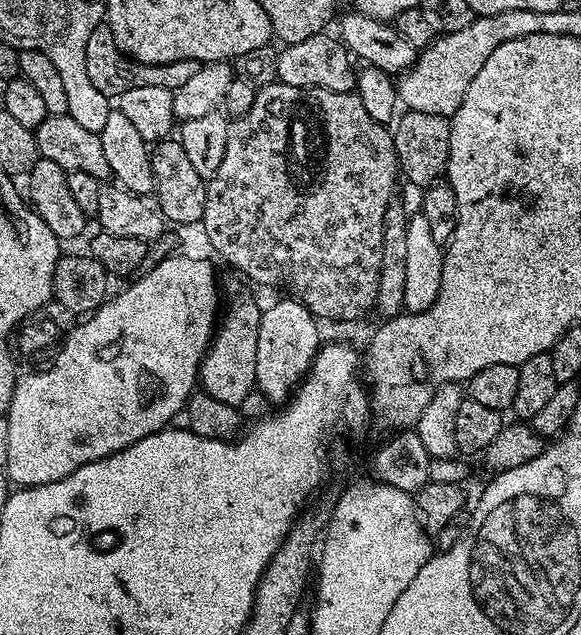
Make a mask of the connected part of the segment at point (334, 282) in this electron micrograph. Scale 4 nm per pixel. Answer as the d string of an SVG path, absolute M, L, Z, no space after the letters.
M273 81L267 86L256 89L253 108L249 112L238 115L229 125L229 140L225 144L225 156L221 159L221 168L217 168L217 176L207 182L205 196L205 212L201 229L207 242L228 262L236 266L247 278L252 278L259 286L280 286L283 292L297 302L310 308L316 319L328 318L331 322L355 322L362 314L373 310L379 277L381 276L381 260L383 259L383 237L385 236L385 212L392 205L395 194L395 181L400 181L401 173L397 152L394 150L393 133L384 123L373 120L361 104L361 96L357 92L333 92L317 88L293 88L284 82Z

